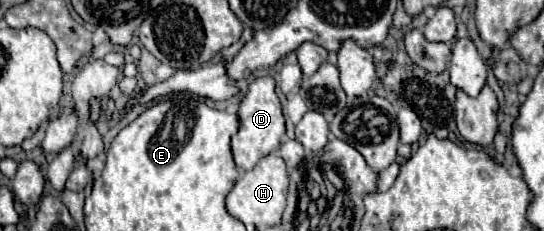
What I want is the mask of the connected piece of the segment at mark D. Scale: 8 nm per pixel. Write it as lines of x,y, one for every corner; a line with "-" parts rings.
273,76
257,78
249,86
249,92
241,100
241,106
239,106
239,118
241,118
241,128
235,134
231,148
233,148
237,168
251,170
263,156
277,152
281,146
281,138
285,136
285,118
283,118
281,102
275,94
275,78

